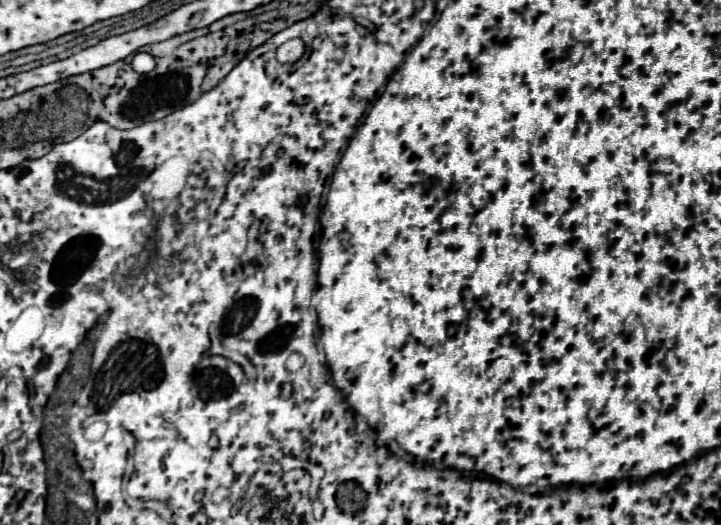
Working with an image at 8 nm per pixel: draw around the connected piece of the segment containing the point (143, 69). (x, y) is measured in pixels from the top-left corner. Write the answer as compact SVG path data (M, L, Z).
M136 53L132 59L132 69L136 73L148 73L156 67L156 57L150 53Z

